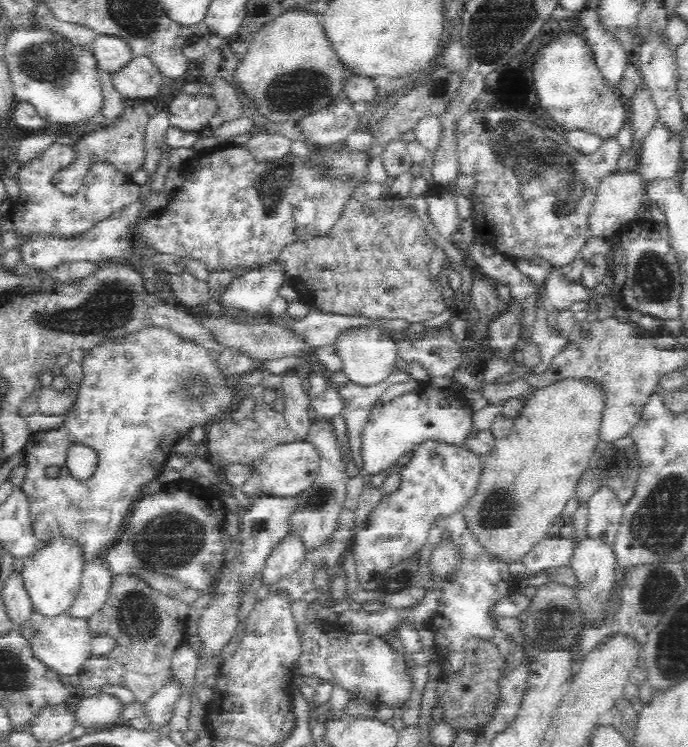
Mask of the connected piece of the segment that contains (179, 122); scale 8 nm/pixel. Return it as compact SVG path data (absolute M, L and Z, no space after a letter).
M180 93L176 95L170 106L170 127L178 128L186 132L197 132L207 127L216 114L218 105L211 94L199 93L188 95Z

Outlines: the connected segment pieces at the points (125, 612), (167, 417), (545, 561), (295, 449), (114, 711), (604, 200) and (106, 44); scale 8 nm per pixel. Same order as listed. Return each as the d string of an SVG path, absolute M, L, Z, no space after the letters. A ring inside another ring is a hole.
M134 574L113 576L110 591L102 610L93 614L88 620L88 629L92 638L108 635L116 641L116 646L103 657L90 657L80 668L79 684L76 693L88 689L99 690L103 686L121 686L134 693L135 701L147 703L162 688L171 670L174 651L186 640L186 629L190 606L170 600L163 593L152 589L140 577Z
M148 325L124 337L103 341L84 351L82 365L83 377L77 386L77 399L65 414L63 426L48 432L31 433L26 440L23 451L26 479L21 490L29 503L32 529L38 541L44 544L60 538L74 540L87 563L92 559L104 558L107 550L116 544L124 532L132 508L144 495L144 486L158 480L178 440L194 434L197 426L206 428L218 414L232 408L236 383L230 385L230 378L226 380L218 373L218 365L208 349L184 340L159 325ZM73 442L80 442L96 452L97 468L89 480L74 478L68 469L67 450ZM51 467L58 468L56 478L46 476L46 469Z
M559 535L546 537L535 544L522 561L510 564L509 572L514 578L522 579L544 570L569 565L575 546L572 538L561 538Z
M292 441L270 448L255 471L260 479L258 495L276 498L295 498L307 490L318 478L319 455L308 441Z
M104 692L83 697L75 694L72 706L76 724L84 728L103 730L122 724L120 712L122 712L123 704Z
M628 169L623 173L612 173L604 177L596 192L590 216L588 216L588 232L592 237L610 239L620 235L622 229L636 219L636 214L647 206L644 180L636 169Z
M98 35L91 45L99 69L114 74L133 59L128 44L116 36Z

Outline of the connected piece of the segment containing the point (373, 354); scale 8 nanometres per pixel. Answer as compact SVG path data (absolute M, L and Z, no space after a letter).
M356 327L346 329L340 333L333 345L335 354L342 361L342 373L348 380L361 387L380 384L384 378L388 378L392 372L400 367L401 361L390 335L379 327Z

